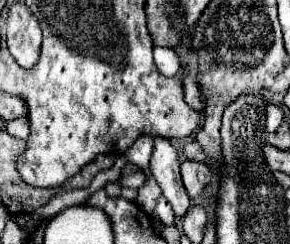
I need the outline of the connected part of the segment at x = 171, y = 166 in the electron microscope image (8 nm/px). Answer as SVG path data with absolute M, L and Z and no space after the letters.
M155 138L155 146L151 154L151 172L159 182L163 196L171 202L175 216L185 216L191 206L191 200L179 176L177 148L167 138Z

